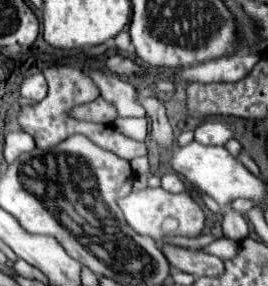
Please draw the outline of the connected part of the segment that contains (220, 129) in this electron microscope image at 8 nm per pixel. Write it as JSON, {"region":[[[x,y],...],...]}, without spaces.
{"region":[[[209,120],[209,122],[203,122],[203,124],[199,124],[197,128],[197,136],[199,136],[199,144],[225,144],[229,138],[233,138],[233,134],[231,134],[231,130],[223,124],[223,122],[213,122],[213,120]]]}

